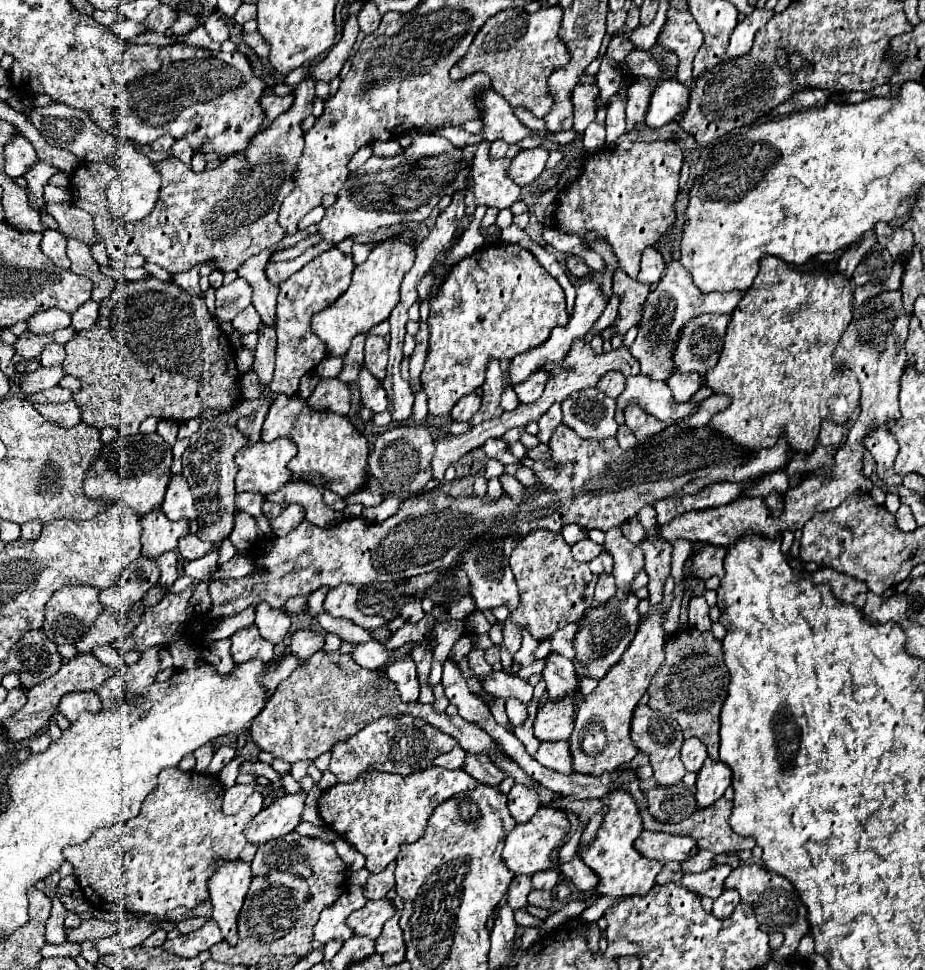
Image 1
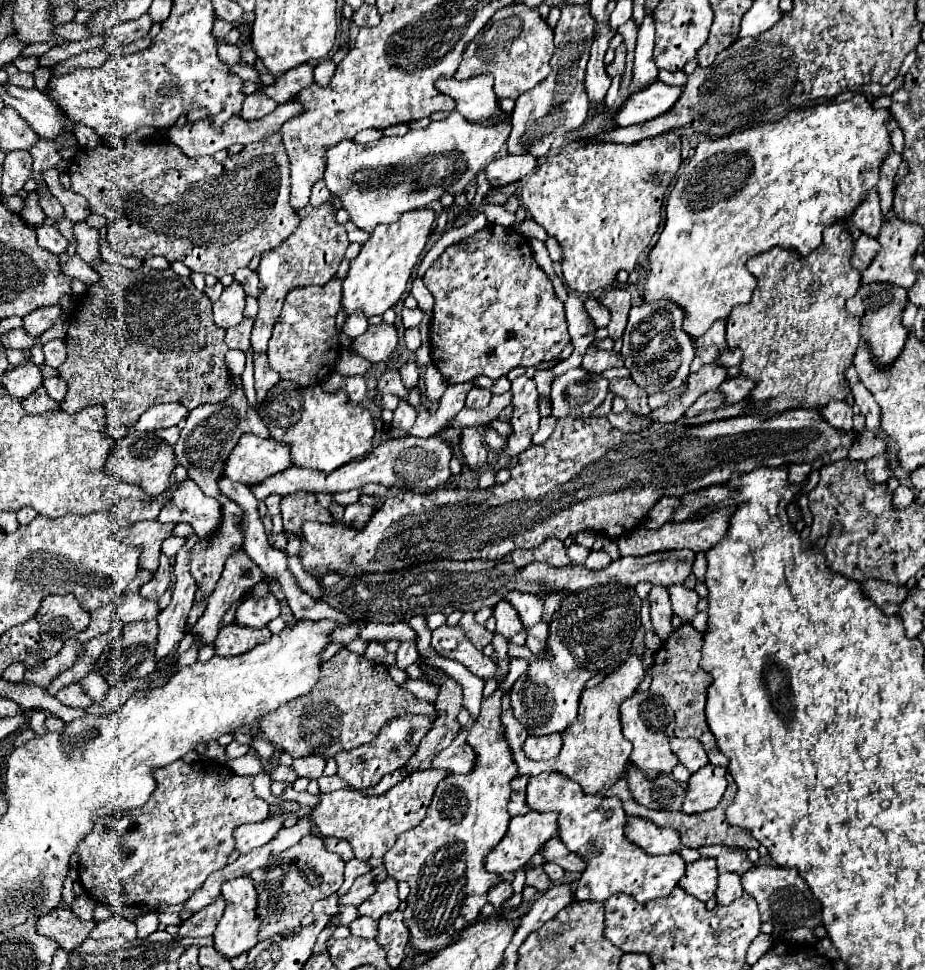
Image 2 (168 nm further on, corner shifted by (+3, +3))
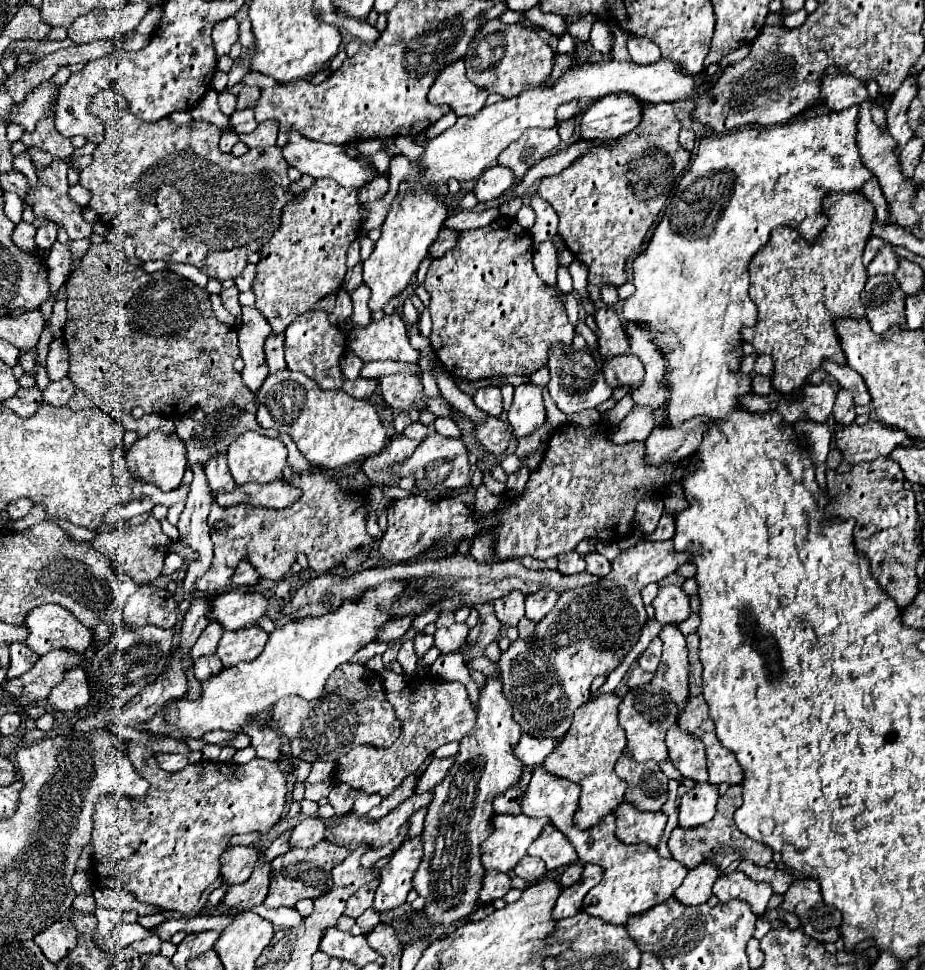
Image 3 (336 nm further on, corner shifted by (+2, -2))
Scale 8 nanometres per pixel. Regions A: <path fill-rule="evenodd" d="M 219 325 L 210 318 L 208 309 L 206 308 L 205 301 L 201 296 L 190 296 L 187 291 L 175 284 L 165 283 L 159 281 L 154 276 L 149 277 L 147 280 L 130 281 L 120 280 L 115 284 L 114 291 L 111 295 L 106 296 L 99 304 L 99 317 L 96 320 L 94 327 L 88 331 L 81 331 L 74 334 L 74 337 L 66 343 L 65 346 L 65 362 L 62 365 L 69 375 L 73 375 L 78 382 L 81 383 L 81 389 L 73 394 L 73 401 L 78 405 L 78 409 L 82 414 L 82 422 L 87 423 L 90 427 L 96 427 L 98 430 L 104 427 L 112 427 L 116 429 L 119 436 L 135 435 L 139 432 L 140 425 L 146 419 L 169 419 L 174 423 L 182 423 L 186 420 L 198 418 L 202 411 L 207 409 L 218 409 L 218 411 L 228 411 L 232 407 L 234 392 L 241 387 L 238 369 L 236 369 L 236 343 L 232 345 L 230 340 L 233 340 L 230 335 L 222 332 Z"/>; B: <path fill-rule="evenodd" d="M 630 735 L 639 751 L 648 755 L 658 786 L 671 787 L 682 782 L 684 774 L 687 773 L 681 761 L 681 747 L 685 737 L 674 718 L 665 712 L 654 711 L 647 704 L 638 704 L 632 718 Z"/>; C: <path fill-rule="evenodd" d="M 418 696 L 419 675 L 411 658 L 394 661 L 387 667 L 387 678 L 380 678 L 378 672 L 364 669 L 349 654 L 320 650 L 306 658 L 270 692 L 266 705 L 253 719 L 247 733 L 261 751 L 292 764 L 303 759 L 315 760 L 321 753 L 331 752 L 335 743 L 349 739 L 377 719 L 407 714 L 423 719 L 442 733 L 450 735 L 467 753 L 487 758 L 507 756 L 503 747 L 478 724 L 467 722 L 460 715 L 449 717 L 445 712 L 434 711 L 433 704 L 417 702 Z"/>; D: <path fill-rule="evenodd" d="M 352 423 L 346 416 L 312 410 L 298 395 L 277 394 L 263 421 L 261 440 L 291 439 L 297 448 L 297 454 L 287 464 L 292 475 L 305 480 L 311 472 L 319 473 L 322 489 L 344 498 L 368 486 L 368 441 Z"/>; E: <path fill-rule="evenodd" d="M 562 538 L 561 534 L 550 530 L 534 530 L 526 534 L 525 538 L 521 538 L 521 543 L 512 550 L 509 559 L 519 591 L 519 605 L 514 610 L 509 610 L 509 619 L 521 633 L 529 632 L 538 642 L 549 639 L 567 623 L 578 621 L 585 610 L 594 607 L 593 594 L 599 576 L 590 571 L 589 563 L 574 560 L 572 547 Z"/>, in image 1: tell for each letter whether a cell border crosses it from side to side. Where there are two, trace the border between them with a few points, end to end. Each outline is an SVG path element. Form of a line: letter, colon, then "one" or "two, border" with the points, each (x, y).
A: one
B: one
C: two, border (387, 678), (395, 686), (397, 694), (405, 702), (416, 701)
D: one
E: one

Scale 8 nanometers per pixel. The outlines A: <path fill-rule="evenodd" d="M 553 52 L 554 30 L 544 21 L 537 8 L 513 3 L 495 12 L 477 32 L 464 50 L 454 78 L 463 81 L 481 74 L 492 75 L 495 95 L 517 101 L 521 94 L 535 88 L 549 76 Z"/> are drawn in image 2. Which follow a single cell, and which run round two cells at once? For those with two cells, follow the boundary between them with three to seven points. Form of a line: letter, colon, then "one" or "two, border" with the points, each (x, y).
A: one

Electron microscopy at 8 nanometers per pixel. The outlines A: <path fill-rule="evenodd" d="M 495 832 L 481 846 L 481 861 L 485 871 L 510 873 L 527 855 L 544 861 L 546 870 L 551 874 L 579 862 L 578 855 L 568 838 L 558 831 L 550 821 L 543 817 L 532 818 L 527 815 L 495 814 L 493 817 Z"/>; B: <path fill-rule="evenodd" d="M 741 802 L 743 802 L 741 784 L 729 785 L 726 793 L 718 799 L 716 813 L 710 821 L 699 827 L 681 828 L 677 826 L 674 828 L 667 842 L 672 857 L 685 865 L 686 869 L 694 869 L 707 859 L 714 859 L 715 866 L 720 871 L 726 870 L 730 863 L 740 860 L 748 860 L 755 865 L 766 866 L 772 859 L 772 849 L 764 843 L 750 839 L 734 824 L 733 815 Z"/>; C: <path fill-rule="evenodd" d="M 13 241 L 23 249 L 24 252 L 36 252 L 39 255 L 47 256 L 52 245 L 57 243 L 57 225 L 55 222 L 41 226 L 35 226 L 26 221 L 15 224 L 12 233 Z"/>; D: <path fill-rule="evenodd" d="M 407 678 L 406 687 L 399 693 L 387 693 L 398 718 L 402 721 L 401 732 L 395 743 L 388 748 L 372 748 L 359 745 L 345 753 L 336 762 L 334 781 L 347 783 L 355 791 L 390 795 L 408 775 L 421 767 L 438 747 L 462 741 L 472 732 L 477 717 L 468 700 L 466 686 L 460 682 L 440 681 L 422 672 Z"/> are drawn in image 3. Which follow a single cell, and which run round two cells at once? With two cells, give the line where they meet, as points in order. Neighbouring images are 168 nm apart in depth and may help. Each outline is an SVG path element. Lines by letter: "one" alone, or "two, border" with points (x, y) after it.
A: two, border (549, 824), (529, 845), (526, 851), (527, 854)
B: one
C: two, border (38, 227), (35, 230), (34, 242), (38, 248), (46, 252)
D: one

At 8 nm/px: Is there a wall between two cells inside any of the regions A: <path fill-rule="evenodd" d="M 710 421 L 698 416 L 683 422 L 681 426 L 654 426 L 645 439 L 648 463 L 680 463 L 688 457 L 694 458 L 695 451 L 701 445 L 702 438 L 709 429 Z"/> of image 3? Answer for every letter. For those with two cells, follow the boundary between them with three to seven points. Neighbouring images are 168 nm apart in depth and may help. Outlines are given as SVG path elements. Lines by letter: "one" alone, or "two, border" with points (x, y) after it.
A: one

